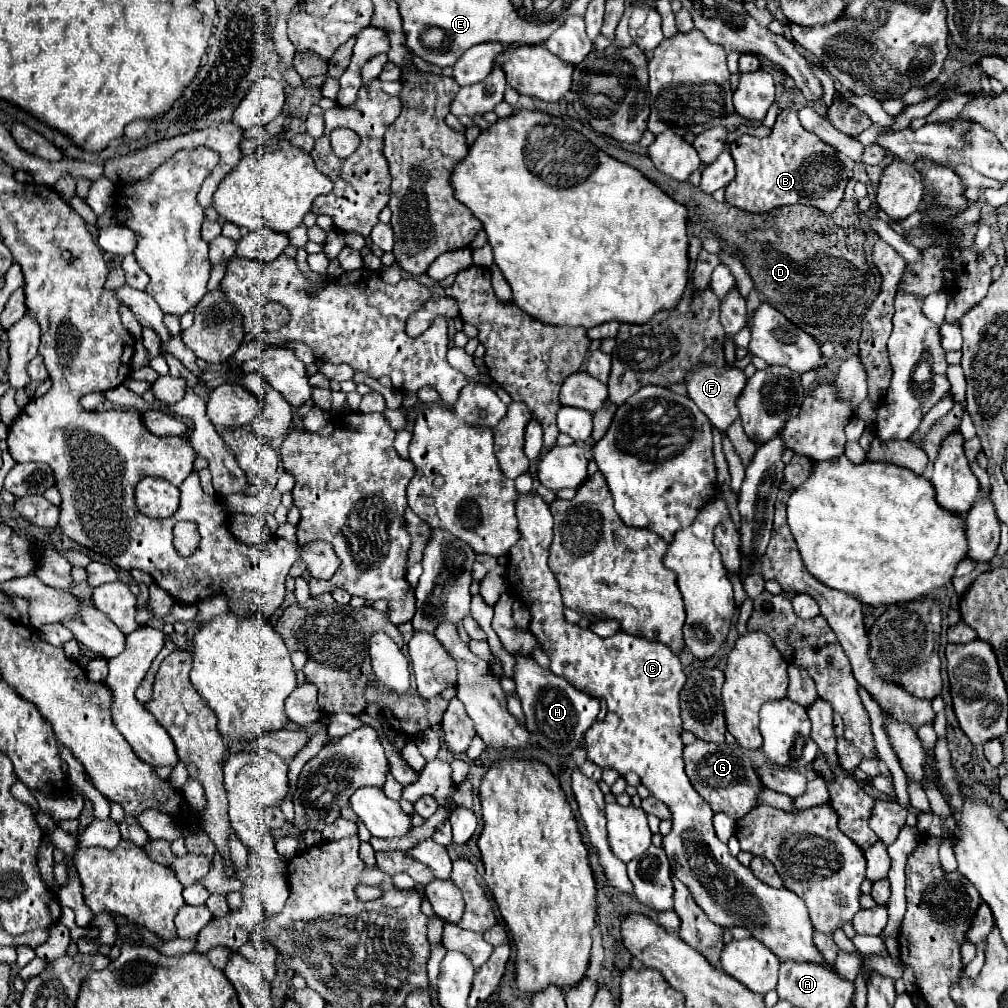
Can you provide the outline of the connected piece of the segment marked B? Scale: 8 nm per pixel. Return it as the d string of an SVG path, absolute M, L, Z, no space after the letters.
M791 108L781 110L767 138L745 134L733 142L731 156L735 160L737 174L725 188L725 200L739 210L769 212L785 204L801 202L823 212L833 212L847 186L847 176L835 156L835 148L807 132L799 122L797 112Z

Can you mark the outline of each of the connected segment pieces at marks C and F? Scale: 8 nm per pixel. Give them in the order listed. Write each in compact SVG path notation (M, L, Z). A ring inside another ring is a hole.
M525 494L517 500L517 518L519 518L519 542L509 550L509 564L507 564L507 580L509 580L509 592L513 596L519 596L523 604L529 606L531 612L531 626L529 630L541 644L543 652L551 660L551 672L557 676L563 676L567 682L571 682L575 688L589 692L591 696L605 698L607 702L607 718L603 722L595 722L587 734L585 734L585 748L587 756L601 768L615 768L619 774L635 772L641 778L641 784L651 790L651 794L667 804L671 810L671 832L663 838L663 850L671 862L673 874L691 890L691 896L701 906L701 910L709 916L711 922L715 922L721 928L731 926L743 926L751 932L753 938L757 938L761 944L771 948L773 954L777 954L779 962L795 960L795 962L815 962L815 964L827 964L825 958L819 954L819 950L813 944L813 926L807 914L807 906L803 900L799 900L791 890L787 888L771 888L757 880L747 866L743 866L737 858L733 858L727 850L727 846L715 836L713 830L713 810L707 806L703 798L695 792L691 786L685 768L683 768L683 742L681 742L681 718L679 718L679 692L685 684L683 666L677 654L673 654L665 644L651 642L645 638L635 638L625 632L617 632L611 638L599 638L589 628L573 626L565 622L563 616L563 600L559 594L557 578L553 576L549 568L549 546L553 540L553 516L549 506L543 502L537 494Z
M697 366L697 368L689 370L685 386L687 386L689 398L709 418L711 426L715 426L719 432L725 432L733 424L733 420L739 418L739 410L735 408L735 398L741 394L745 382L747 382L747 378L743 374L743 370L739 370L739 368L731 368L731 366L723 366L723 368Z

